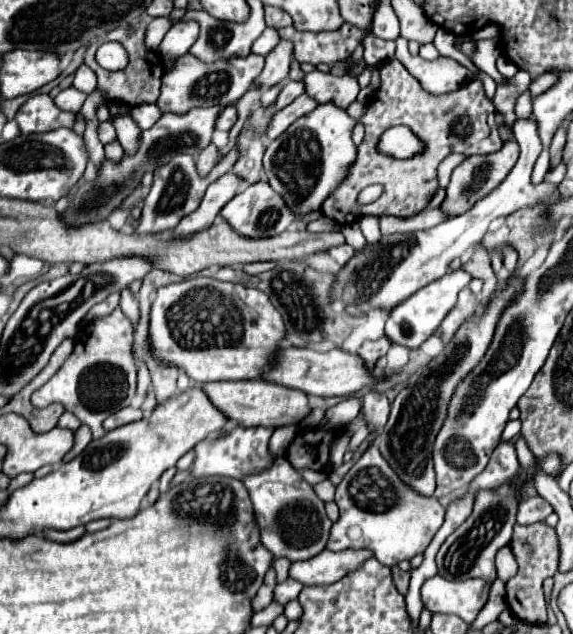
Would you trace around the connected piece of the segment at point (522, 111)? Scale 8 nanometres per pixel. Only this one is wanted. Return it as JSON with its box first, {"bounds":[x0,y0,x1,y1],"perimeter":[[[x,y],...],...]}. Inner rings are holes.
{"bounds":[515,92,531,120],"perimeter":[[[523,92],[517,100],[517,106],[515,106],[515,114],[521,118],[521,120],[531,120],[531,94],[529,92]]]}

